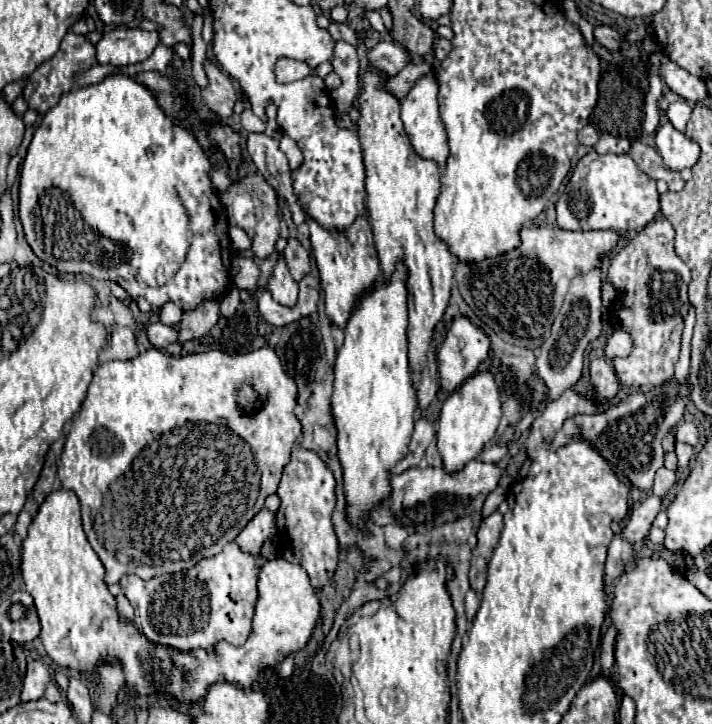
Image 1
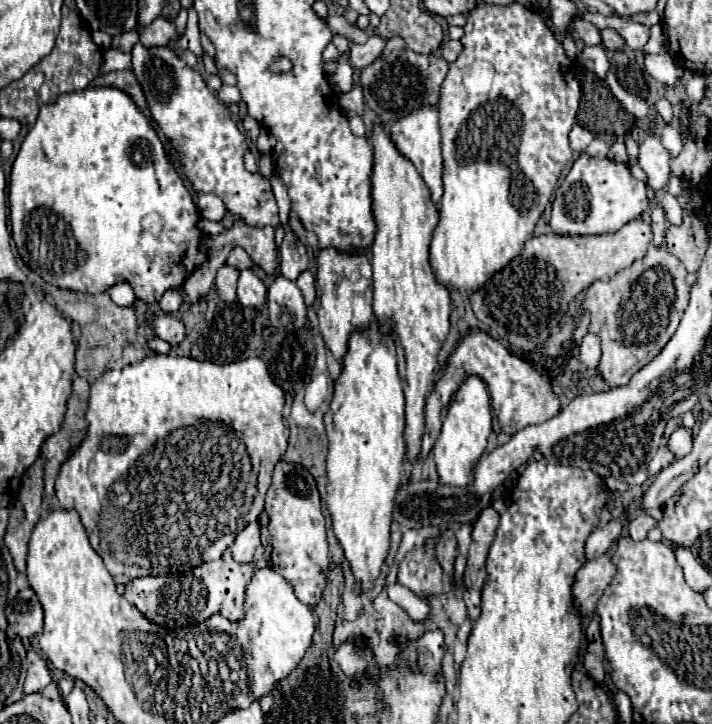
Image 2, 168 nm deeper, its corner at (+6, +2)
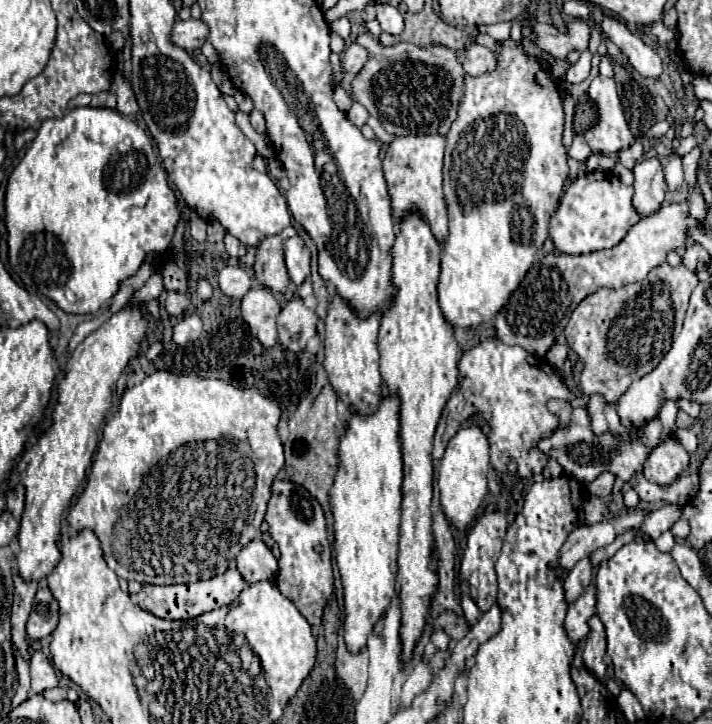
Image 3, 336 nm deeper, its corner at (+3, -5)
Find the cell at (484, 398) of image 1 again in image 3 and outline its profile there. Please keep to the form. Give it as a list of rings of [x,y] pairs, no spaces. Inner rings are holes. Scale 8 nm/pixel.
[[[463,424],[459,432],[449,440],[439,466],[441,504],[447,518],[463,530],[475,516],[481,500],[487,494],[487,470],[489,470],[489,440],[479,424]]]

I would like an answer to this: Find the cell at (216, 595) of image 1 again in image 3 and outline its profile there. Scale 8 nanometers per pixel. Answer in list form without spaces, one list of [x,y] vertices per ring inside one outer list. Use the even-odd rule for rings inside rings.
[[[229,568],[229,572],[215,576],[213,580],[199,580],[195,584],[173,584],[173,586],[153,586],[153,584],[145,584],[141,588],[141,592],[137,592],[133,596],[133,600],[139,604],[139,608],[151,612],[157,618],[163,620],[191,620],[197,618],[205,612],[217,610],[221,606],[233,604],[233,600],[239,598],[241,590],[245,588],[245,580],[243,576],[237,572],[237,568]]]

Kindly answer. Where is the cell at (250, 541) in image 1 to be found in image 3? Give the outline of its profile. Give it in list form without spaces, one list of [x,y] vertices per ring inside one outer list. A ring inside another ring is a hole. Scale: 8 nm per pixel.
[[[251,540],[241,548],[237,556],[237,570],[245,578],[247,584],[255,584],[261,580],[275,580],[277,560],[263,540]]]

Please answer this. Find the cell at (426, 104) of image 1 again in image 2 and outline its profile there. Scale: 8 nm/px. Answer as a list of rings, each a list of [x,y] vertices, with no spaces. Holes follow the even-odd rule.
[[[426,109],[426,111],[418,111],[418,113],[410,113],[402,119],[398,119],[396,123],[392,123],[388,127],[388,135],[392,139],[392,143],[396,145],[396,149],[400,151],[400,155],[404,155],[420,173],[420,177],[424,179],[424,183],[430,189],[430,197],[434,203],[440,201],[443,195],[442,181],[442,155],[440,155],[440,129],[438,129],[438,111],[436,109]]]

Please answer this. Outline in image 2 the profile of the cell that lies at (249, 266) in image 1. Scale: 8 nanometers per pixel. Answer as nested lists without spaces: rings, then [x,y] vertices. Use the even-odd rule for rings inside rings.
[[[250,269],[240,271],[240,281],[238,281],[238,301],[244,307],[260,311],[262,305],[266,303],[266,285],[262,279],[258,279]]]

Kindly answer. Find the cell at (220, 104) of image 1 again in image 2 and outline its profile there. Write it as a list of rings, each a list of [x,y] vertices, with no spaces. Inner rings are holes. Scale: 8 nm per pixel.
[[[222,85],[222,89],[218,91],[218,99],[224,103],[224,105],[230,105],[230,103],[238,103],[240,101],[240,91],[236,87],[230,87],[230,85]]]

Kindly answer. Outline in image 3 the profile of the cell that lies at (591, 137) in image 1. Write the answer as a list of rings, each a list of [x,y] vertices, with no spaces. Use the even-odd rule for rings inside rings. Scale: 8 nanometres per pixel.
[[[577,134],[577,136],[575,136],[575,140],[573,140],[573,144],[571,144],[571,148],[569,148],[569,156],[571,156],[571,158],[575,158],[575,160],[585,162],[585,160],[589,158],[589,154],[591,154],[591,148],[589,148],[589,144],[587,144],[585,136]]]

